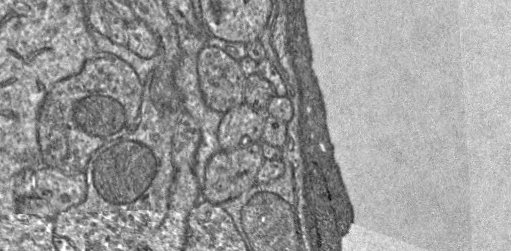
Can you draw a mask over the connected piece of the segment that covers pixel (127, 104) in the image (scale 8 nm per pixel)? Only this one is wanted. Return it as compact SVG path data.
M95 52L78 74L55 83L45 97L39 111L37 128L43 164L70 174L83 172L100 146L136 128L142 93L143 83L127 62L108 52Z

